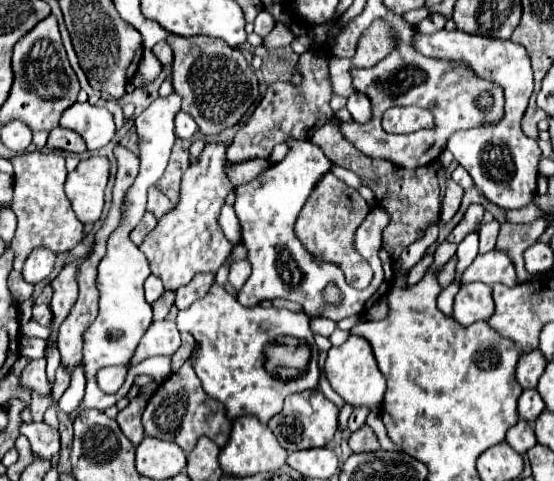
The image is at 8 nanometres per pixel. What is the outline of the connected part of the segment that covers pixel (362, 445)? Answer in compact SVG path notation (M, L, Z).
M363 424L359 430L355 430L351 434L349 446L353 452L375 452L379 448L379 440L377 440L375 432L367 424Z

